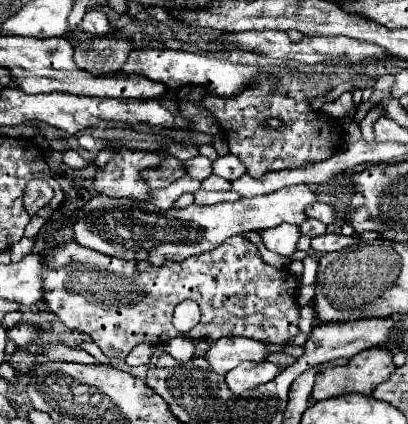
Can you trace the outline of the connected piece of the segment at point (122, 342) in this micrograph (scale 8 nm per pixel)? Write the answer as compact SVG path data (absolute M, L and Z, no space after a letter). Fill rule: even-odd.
M231 237L215 251L195 255L191 259L185 259L183 263L163 263L153 265L147 261L125 261L119 257L99 255L97 251L91 251L87 247L81 247L79 243L67 243L63 247L55 247L45 251L49 271L45 275L45 301L49 303L49 309L65 323L67 329L85 331L91 335L91 339L101 347L101 351L107 357L125 359L127 353L137 343L165 343L171 337L179 335L177 329L171 323L173 309L185 301L197 301L201 307L201 321L189 331L189 337L207 337L211 343L223 335L245 335L259 341L269 341L275 345L289 343L299 333L299 311L297 305L297 291L301 287L299 279L287 271L267 265L257 247L247 241L245 237Z

